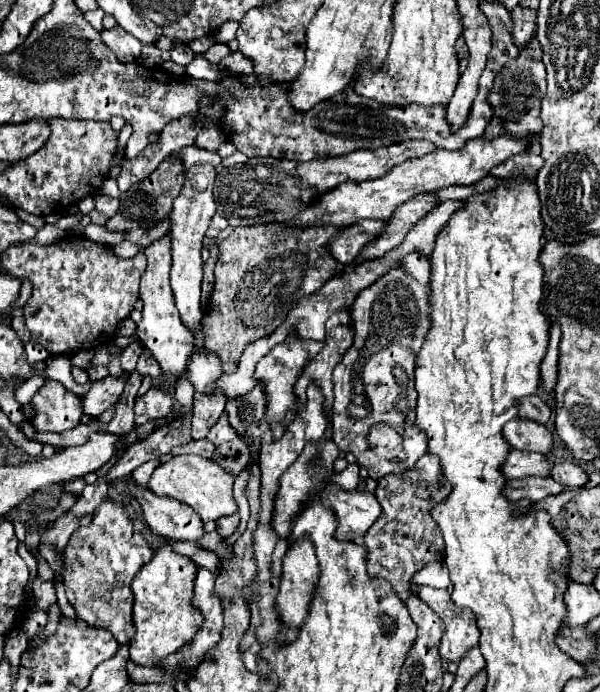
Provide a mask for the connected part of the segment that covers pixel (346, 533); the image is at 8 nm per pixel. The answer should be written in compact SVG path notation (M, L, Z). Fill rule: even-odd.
M331 485L323 493L323 503L331 507L339 519L339 527L335 531L337 539L359 541L373 521L383 515L383 507L369 491L341 491Z

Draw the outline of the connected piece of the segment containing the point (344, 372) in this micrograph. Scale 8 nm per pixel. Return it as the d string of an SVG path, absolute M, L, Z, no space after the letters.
M411 253L405 265L389 271L375 285L363 289L351 305L353 345L343 361L333 369L333 407L331 431L341 451L351 451L365 463L373 463L367 445L369 429L383 421L403 431L403 449L391 459L387 473L405 473L419 457L427 453L423 431L415 425L415 357L423 345L423 335L431 327L429 281L431 271L427 259Z

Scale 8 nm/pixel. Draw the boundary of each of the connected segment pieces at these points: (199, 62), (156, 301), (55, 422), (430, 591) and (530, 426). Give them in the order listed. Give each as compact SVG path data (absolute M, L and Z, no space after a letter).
M203 53L195 55L195 59L191 61L191 65L187 65L187 75L195 77L195 79L207 79L207 81L219 81L221 71L215 63L211 63Z
M165 235L145 247L147 269L141 277L139 295L143 299L143 319L137 325L137 335L143 345L153 353L157 363L161 365L165 375L179 375L185 369L185 363L193 351L193 335L181 323L179 311L175 309L171 285L169 285L169 269L171 269L171 235Z
M45 381L29 405L35 409L31 425L41 433L69 431L79 425L83 415L81 397L67 391L59 381Z
M419 587L419 597L441 617L445 625L439 647L441 657L447 663L459 663L469 649L479 645L479 627L475 615L469 609L457 609L445 589Z
M515 419L503 427L503 437L507 443L521 451L549 453L553 449L553 435L545 425L529 419Z

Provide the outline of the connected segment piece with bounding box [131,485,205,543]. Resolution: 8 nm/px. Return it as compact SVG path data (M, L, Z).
M139 485L131 487L131 495L139 499L143 517L153 533L165 539L191 543L197 543L205 535L203 519L189 505L183 505L171 497L159 497Z

